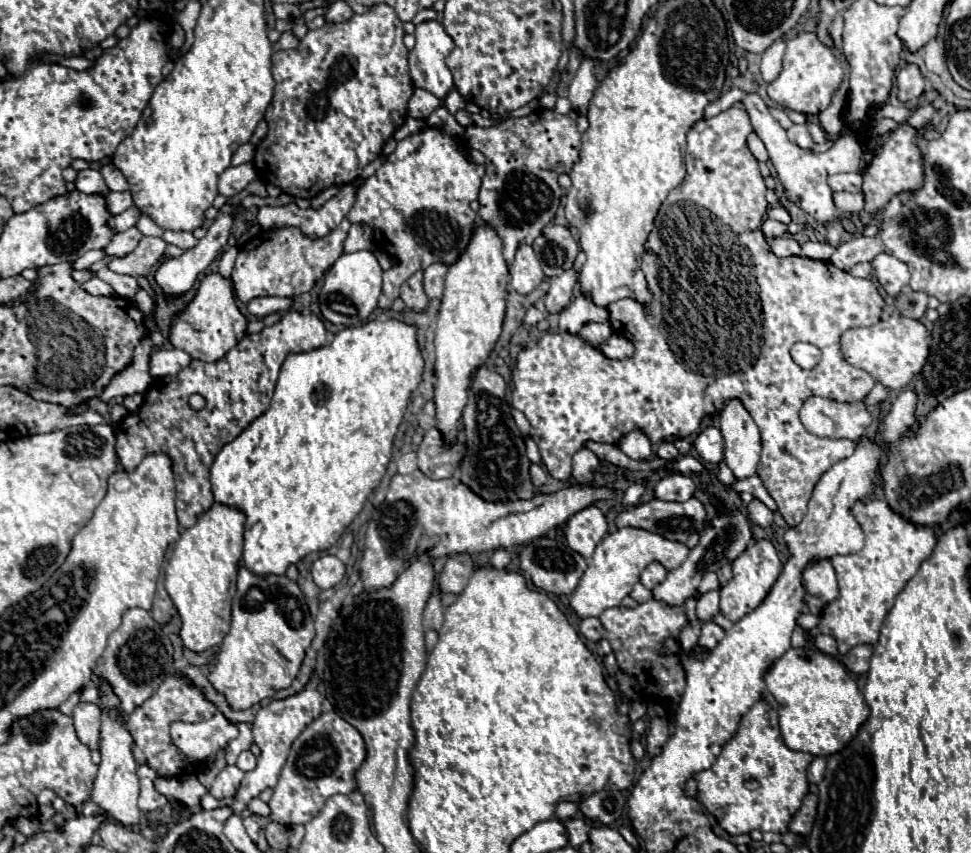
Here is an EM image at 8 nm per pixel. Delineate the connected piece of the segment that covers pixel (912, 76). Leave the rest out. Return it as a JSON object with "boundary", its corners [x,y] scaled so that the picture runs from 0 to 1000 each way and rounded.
{"boundary":[[[932,75],[924,82],[924,117],[926,120],[938,120],[944,117],[951,110],[953,94],[942,75]]]}

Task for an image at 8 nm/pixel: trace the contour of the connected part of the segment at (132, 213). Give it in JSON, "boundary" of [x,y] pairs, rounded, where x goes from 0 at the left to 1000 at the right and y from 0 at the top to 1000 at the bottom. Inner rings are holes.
{"boundary":[[[135,242],[133,246],[129,246],[127,251],[120,251],[120,253],[116,253],[114,258],[112,258],[112,267],[116,267],[118,272],[127,272],[127,270],[131,270],[131,267],[135,267],[139,260],[141,260],[141,256],[145,253],[145,246],[143,244],[139,244],[139,242]]]}

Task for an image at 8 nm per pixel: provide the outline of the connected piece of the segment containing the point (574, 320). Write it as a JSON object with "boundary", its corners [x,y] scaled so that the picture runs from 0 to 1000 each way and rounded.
{"boundary":[[[596,345],[578,368],[576,368],[576,387],[594,392],[602,377],[625,377],[627,366],[623,361],[613,359],[600,345]]]}

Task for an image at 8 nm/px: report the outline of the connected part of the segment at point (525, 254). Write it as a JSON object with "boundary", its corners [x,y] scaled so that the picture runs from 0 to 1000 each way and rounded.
{"boundary":[[[537,288],[530,298],[530,307],[526,314],[526,335],[530,338],[530,342],[543,347],[559,328],[561,328],[561,321],[557,319],[557,306],[549,295],[549,291]]]}

